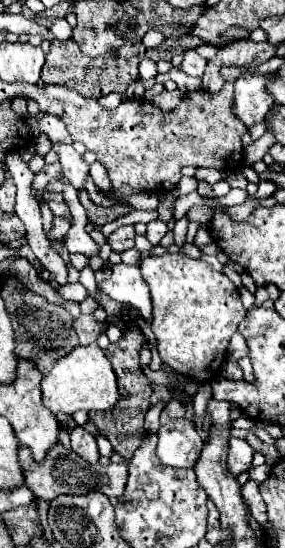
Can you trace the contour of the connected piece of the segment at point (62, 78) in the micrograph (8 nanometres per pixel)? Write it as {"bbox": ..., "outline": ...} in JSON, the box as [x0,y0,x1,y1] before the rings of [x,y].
{"bbox":[41,34,201,98],"outline":[[[187,34],[183,38],[167,38],[159,48],[145,48],[141,42],[139,44],[129,44],[129,46],[123,46],[115,52],[107,52],[105,56],[99,56],[99,58],[89,58],[89,56],[83,56],[83,52],[79,50],[77,42],[75,40],[55,40],[51,44],[51,50],[47,54],[47,60],[45,60],[45,66],[43,66],[43,72],[41,72],[41,80],[45,84],[55,84],[55,86],[67,86],[79,94],[83,94],[85,98],[101,98],[109,92],[125,92],[127,86],[131,82],[135,82],[139,78],[139,62],[143,58],[151,58],[155,62],[159,60],[171,60],[175,54],[181,54],[185,52],[187,48],[197,48],[201,44],[201,38],[193,36],[193,34]]]}

